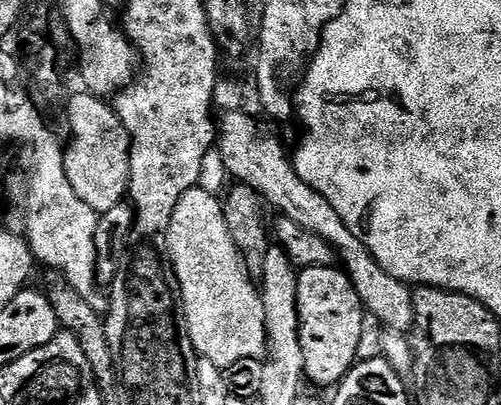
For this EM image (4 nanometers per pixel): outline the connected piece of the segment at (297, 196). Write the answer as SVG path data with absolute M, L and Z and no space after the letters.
M241 109L227 111L219 119L219 138L215 147L222 153L223 163L228 174L238 184L250 186L269 207L271 205L275 210L281 211L277 213L280 213L284 218L295 221L295 225L303 225L303 229L323 237L323 241L330 243L337 253L340 266L355 285L355 293L359 293L366 312L372 318L374 315L382 323L380 325L382 328L408 332L413 326L413 291L406 284L391 277L391 273L387 273L383 269L383 265L379 265L379 261L375 261L375 257L371 257L367 245L363 245L363 241L359 241L359 237L355 237L355 233L351 233L351 229L347 229L347 225L343 225L343 217L339 217L339 213L335 213L331 201L327 201L327 197L323 197L323 193L315 193L315 189L311 189L311 185L307 185L301 180L299 173L293 168L290 152L288 150L285 152L280 137L268 127L270 124L268 122L265 122L266 124L260 123L259 120L252 119L251 116L244 115L244 113L245 111Z

